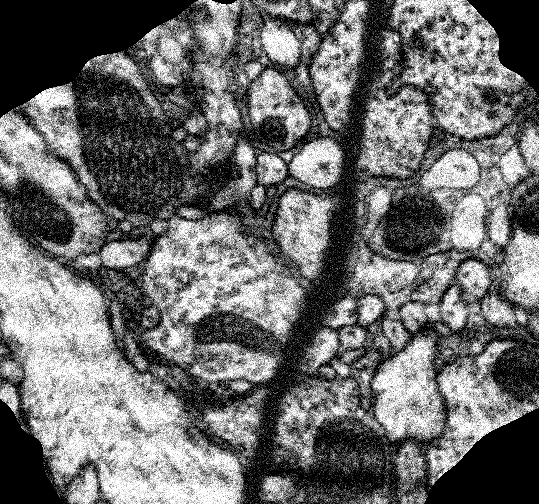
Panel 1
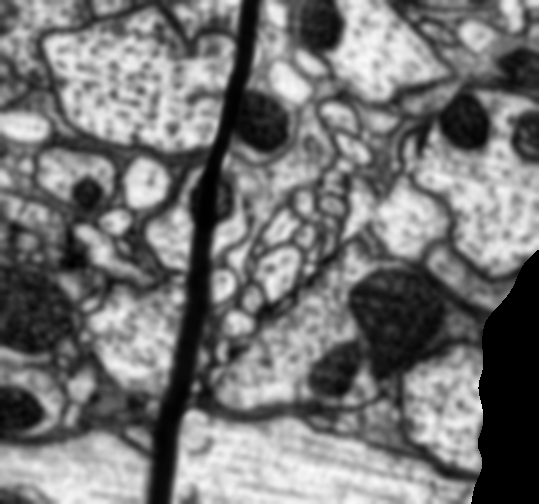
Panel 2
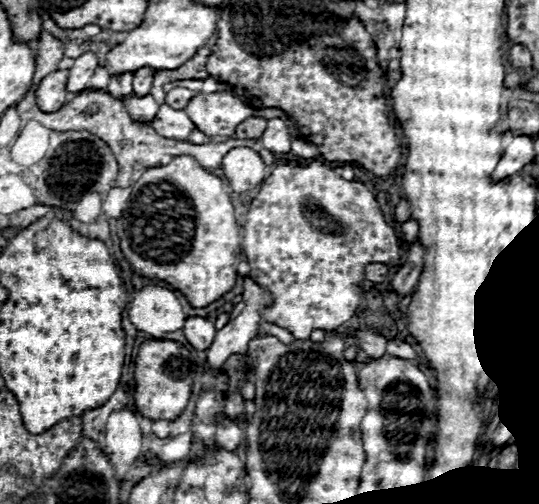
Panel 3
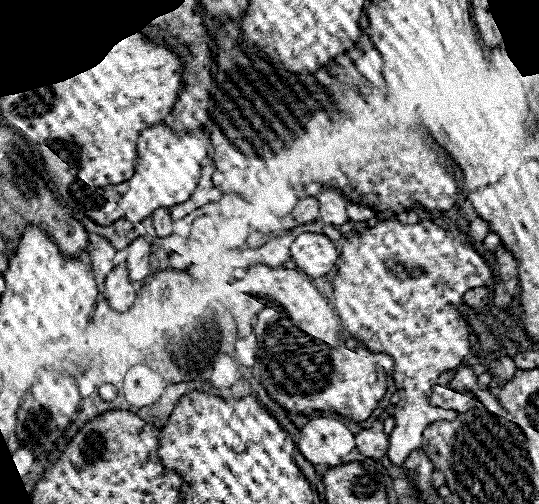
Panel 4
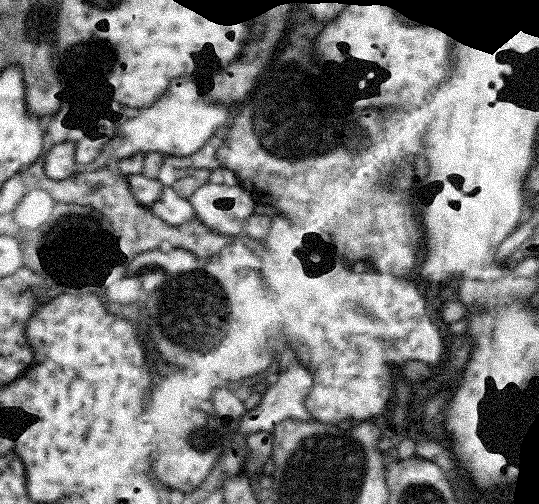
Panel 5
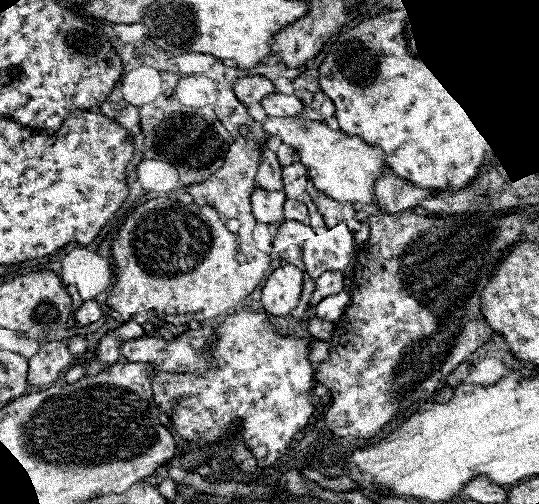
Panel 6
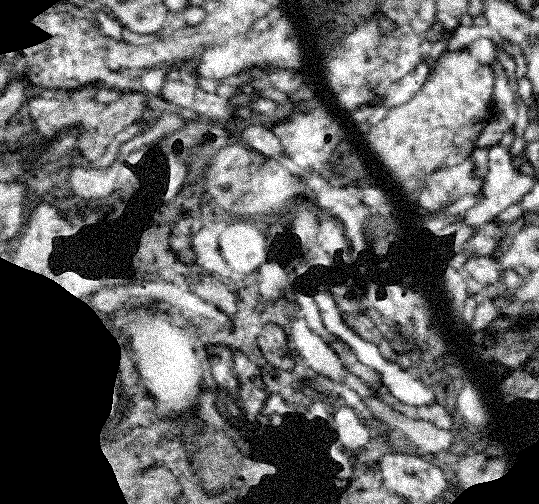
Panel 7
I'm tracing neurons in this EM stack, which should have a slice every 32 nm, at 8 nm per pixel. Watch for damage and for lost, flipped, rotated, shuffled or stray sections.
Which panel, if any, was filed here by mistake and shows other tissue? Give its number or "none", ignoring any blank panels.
7

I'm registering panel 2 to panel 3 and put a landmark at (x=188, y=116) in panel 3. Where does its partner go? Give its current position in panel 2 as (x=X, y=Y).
(x=283, y=242)

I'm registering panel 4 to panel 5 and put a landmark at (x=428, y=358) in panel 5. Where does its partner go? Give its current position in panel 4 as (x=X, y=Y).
(x=482, y=280)

